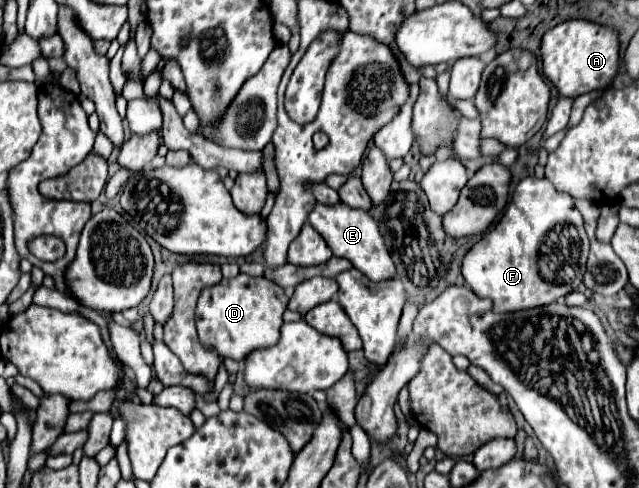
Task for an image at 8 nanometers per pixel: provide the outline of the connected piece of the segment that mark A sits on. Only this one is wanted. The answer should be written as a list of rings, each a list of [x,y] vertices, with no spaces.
[[[568,20],[542,38],[542,72],[558,88],[560,96],[578,98],[582,94],[610,88],[620,62],[620,40],[614,28],[588,20]]]

